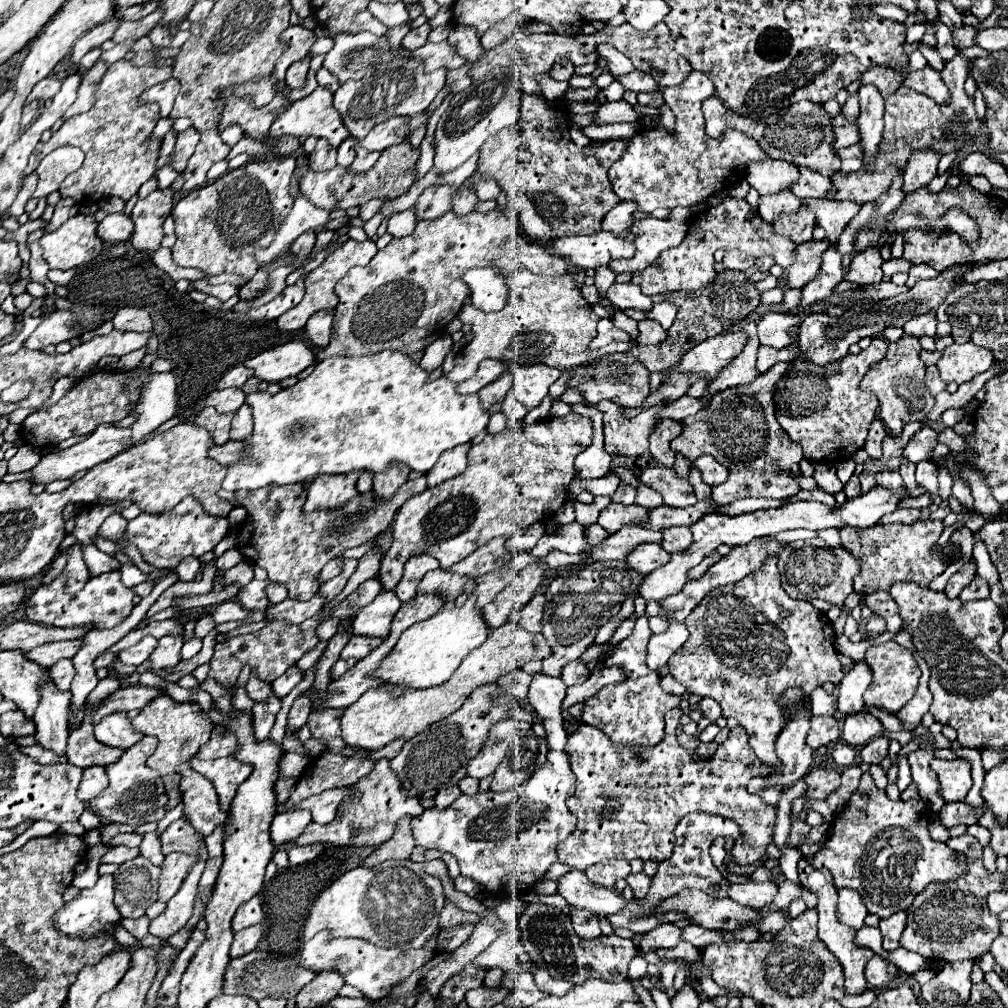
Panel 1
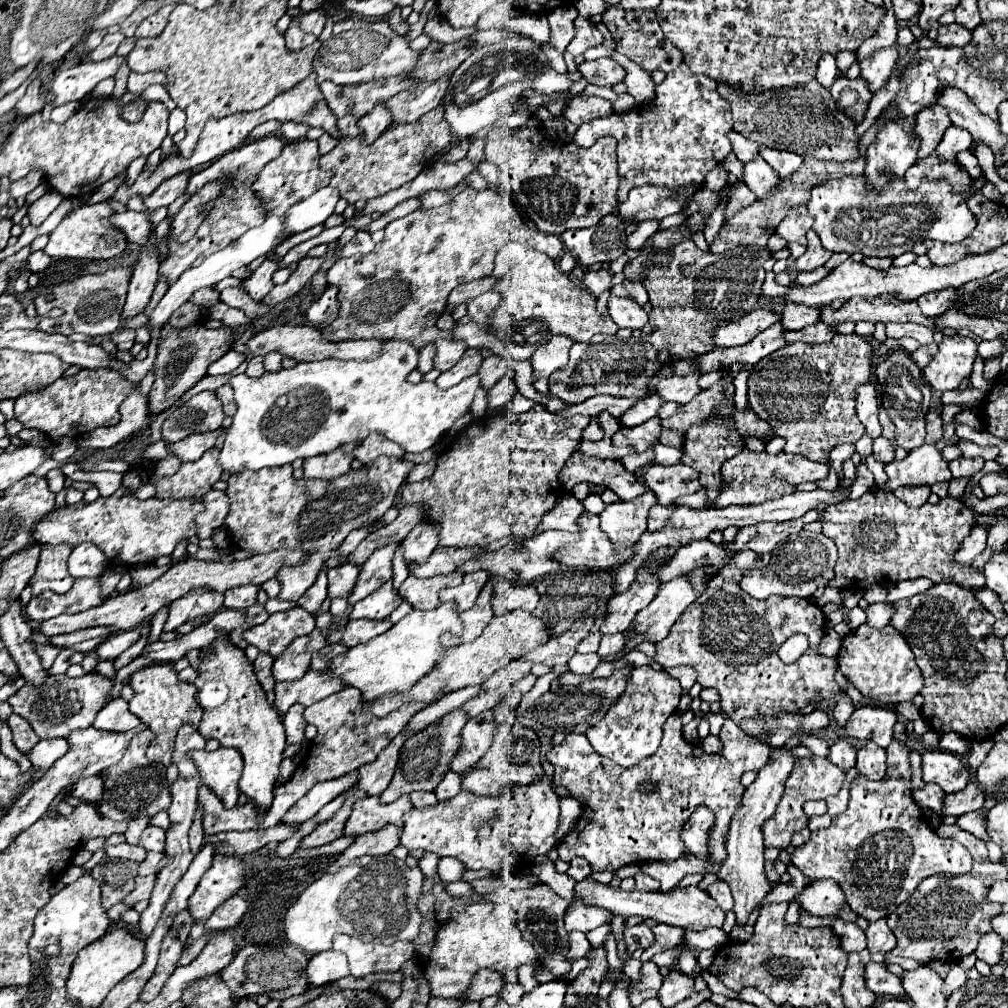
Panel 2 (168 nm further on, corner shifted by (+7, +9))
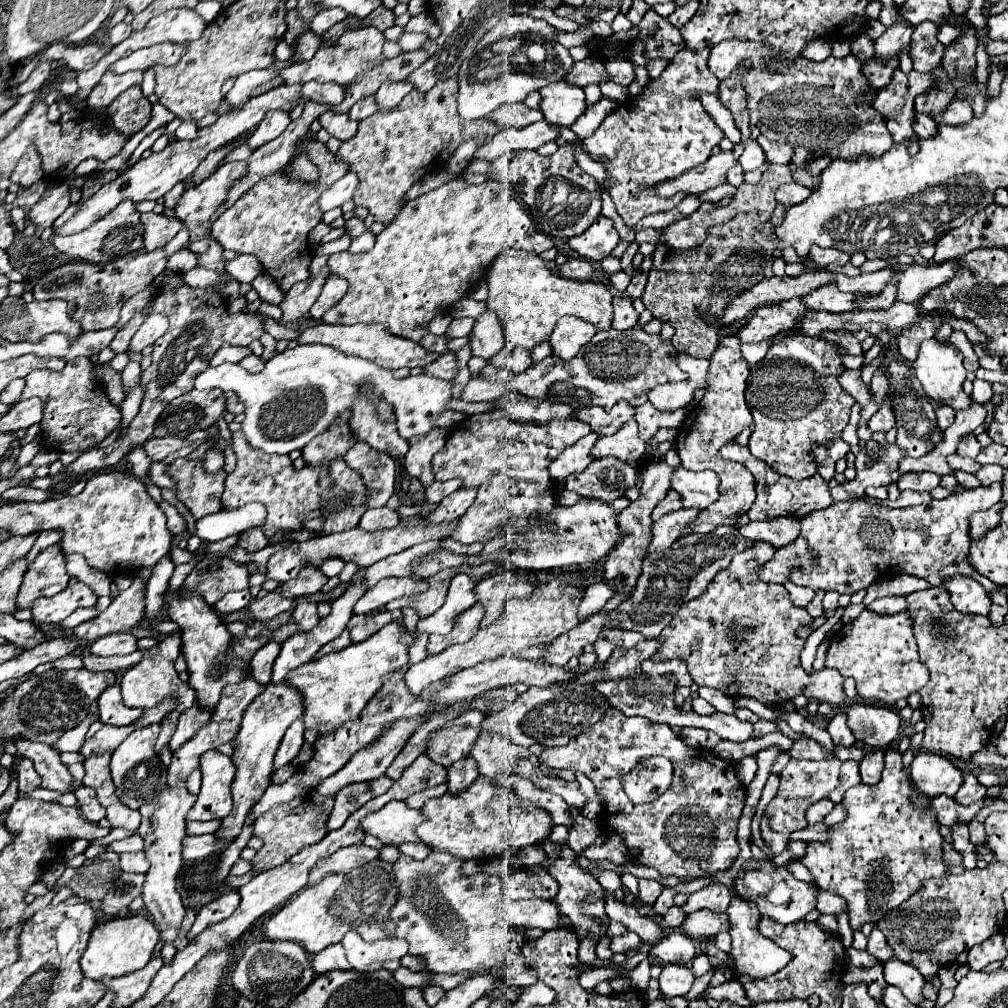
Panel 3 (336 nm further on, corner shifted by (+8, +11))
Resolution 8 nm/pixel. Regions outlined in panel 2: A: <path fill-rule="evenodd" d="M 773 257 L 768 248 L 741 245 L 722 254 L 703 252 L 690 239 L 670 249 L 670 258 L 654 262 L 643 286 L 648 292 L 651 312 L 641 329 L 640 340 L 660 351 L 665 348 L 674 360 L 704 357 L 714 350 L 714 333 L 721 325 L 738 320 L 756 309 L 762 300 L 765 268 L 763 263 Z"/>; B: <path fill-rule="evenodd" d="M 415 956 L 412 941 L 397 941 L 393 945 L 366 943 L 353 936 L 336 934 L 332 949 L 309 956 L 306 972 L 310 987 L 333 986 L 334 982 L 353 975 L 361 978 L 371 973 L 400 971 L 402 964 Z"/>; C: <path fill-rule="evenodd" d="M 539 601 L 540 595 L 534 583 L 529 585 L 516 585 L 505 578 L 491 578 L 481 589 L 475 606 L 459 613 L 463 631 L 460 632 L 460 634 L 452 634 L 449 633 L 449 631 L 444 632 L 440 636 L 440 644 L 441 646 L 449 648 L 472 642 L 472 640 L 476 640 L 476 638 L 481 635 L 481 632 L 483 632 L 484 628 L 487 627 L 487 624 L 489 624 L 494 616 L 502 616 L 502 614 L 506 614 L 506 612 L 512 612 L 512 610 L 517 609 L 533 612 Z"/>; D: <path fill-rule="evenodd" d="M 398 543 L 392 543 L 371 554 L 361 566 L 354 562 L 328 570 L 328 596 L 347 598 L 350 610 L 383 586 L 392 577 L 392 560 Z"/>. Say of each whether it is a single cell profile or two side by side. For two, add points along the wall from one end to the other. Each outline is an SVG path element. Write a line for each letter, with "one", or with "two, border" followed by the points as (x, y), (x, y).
A: one
B: two, border (332, 949), (341, 951), (345, 955), (350, 974)
C: two, border (496, 578), (492, 583), (490, 598), (491, 609), (494, 615)
D: two, border (360, 566), (354, 586), (347, 595), (348, 598)

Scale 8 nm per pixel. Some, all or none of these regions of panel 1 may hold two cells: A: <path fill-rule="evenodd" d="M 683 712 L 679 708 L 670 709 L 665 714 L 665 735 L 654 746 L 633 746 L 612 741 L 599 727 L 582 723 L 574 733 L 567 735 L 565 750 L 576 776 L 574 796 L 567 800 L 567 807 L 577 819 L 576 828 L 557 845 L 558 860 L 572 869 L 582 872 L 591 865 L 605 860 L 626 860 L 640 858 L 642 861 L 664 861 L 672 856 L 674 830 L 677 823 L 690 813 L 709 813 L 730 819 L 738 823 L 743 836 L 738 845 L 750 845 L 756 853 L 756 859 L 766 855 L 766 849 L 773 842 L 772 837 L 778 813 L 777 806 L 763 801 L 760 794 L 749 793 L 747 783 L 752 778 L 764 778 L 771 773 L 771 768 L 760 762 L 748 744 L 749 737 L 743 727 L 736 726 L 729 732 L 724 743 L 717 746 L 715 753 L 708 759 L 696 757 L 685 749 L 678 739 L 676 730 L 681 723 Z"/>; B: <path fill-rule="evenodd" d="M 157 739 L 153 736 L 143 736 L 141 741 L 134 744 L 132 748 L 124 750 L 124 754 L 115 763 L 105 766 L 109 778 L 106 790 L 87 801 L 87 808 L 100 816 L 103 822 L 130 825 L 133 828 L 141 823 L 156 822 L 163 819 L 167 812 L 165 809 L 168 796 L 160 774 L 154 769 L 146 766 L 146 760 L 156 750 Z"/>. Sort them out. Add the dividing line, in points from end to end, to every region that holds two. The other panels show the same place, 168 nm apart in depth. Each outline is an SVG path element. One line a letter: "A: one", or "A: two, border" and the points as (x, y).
A: one
B: one

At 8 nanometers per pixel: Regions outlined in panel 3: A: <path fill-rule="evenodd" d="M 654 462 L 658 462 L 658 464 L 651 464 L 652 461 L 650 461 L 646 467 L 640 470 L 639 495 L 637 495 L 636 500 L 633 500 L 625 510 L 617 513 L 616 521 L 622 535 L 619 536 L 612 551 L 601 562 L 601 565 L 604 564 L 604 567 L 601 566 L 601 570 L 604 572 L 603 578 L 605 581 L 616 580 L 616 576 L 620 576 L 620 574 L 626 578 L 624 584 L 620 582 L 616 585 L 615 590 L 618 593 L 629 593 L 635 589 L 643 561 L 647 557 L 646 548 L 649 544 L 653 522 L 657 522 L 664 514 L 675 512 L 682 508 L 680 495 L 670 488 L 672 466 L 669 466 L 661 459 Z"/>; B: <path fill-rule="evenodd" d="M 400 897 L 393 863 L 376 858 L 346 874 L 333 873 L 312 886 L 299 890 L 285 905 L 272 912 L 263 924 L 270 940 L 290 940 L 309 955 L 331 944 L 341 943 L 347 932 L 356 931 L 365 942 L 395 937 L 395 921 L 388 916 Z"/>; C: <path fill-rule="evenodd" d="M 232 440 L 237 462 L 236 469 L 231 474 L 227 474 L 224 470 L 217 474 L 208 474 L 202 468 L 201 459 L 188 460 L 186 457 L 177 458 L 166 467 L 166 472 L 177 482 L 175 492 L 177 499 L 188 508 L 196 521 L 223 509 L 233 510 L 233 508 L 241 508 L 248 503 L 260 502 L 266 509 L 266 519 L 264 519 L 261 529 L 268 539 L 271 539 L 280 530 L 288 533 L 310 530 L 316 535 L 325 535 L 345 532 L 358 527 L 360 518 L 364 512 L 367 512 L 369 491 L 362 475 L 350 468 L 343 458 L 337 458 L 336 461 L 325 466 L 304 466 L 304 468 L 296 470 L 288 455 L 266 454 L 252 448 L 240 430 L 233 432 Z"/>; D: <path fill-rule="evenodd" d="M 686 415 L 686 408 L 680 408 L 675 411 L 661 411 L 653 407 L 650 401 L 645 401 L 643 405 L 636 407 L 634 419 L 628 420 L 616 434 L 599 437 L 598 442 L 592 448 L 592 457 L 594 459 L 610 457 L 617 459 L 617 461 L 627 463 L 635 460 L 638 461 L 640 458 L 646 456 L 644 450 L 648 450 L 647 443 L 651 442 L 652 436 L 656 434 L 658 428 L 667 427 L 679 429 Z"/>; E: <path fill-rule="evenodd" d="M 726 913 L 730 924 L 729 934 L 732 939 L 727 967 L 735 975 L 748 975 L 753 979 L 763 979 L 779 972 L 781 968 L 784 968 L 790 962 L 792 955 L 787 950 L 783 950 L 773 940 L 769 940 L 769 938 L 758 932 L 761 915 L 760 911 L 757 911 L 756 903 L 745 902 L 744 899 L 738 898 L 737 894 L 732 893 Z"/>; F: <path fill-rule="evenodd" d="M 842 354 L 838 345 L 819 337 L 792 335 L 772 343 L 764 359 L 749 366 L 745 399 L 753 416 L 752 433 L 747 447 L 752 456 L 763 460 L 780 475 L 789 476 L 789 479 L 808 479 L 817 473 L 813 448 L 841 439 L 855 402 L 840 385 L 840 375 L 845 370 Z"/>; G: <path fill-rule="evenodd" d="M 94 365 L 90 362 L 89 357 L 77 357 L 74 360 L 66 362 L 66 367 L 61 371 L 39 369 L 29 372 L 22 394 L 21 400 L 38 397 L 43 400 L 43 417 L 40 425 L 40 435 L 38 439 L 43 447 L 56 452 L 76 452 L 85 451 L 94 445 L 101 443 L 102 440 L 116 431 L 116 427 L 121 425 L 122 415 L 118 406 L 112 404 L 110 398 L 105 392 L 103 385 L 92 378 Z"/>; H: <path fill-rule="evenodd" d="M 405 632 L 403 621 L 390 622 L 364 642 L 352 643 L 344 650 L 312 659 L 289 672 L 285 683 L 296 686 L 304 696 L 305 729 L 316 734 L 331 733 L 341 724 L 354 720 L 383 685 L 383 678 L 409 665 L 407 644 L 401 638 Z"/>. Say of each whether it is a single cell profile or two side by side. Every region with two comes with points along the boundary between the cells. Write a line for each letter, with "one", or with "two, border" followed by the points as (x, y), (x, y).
A: two, border (670, 489), (653, 508), (650, 514), (650, 518), (653, 521)
B: one
C: two, border (227, 474), (220, 497), (222, 509)
D: two, border (634, 418), (638, 425), (638, 434), (647, 442)
E: one
F: one
G: one
H: one

